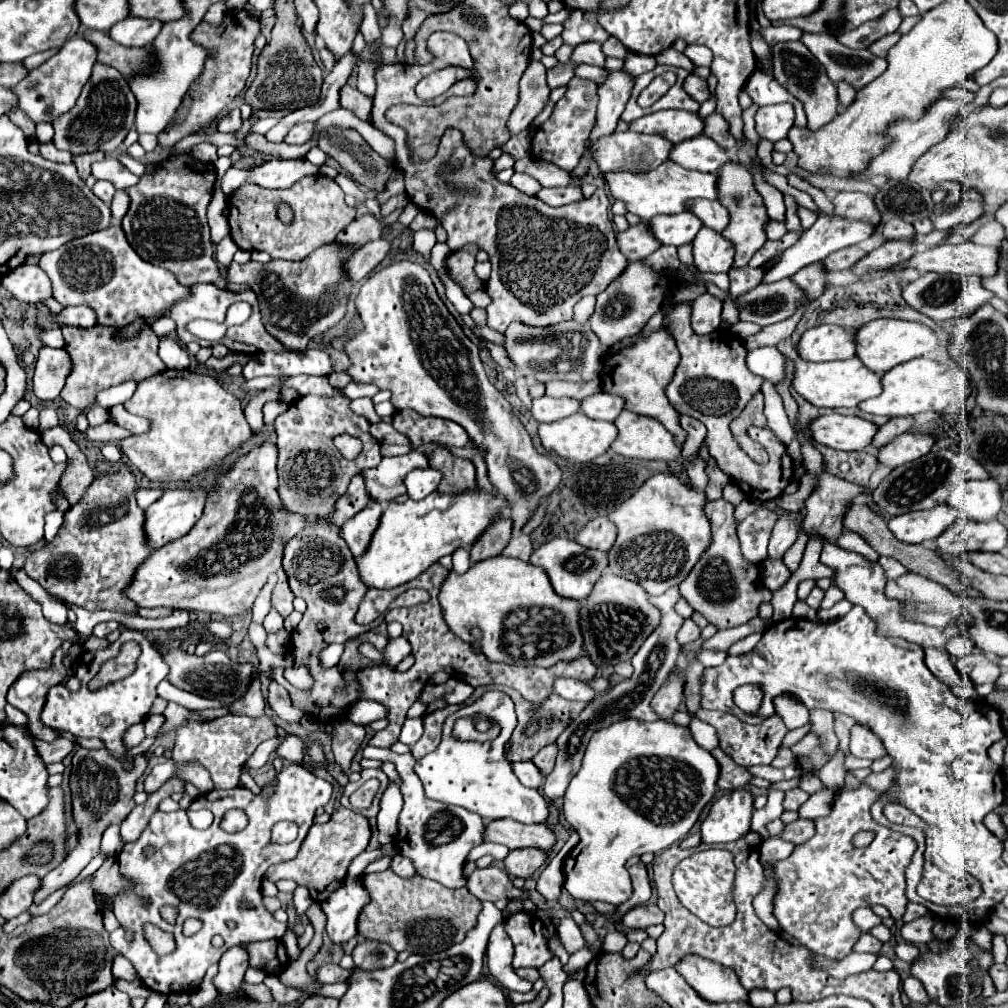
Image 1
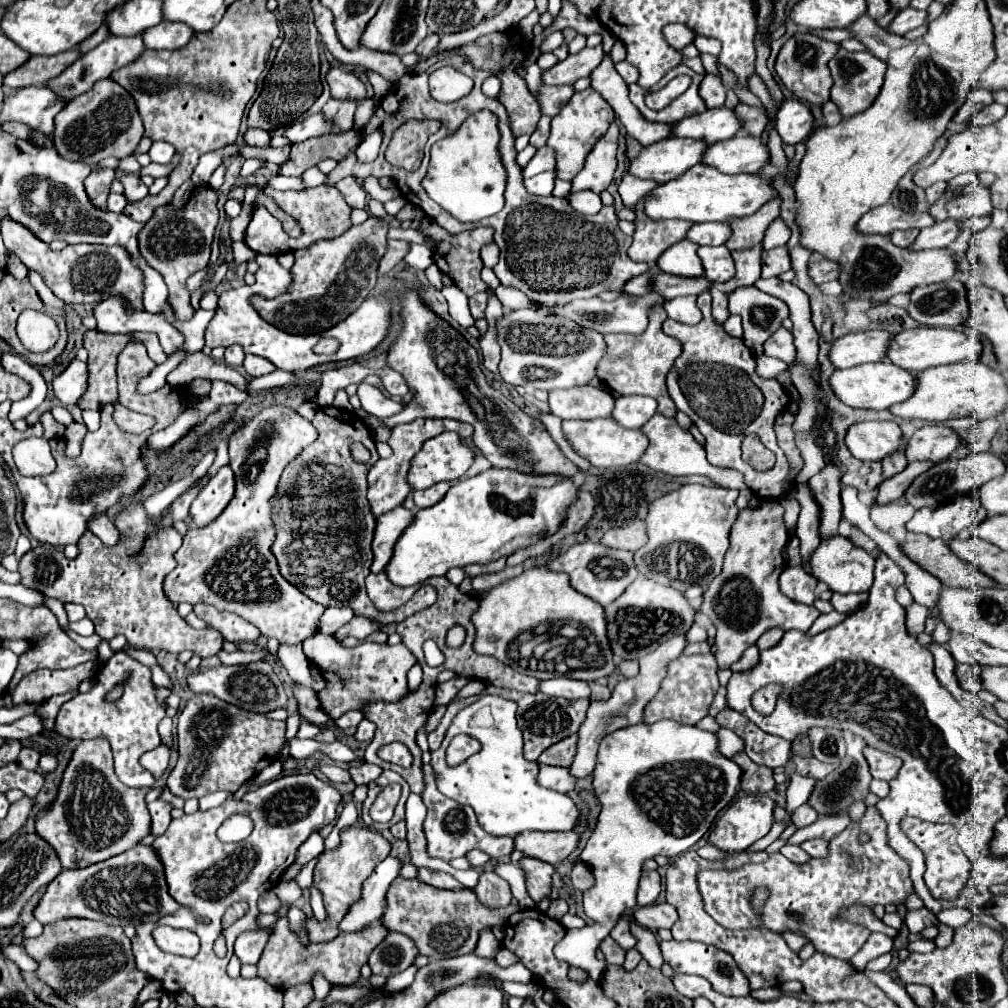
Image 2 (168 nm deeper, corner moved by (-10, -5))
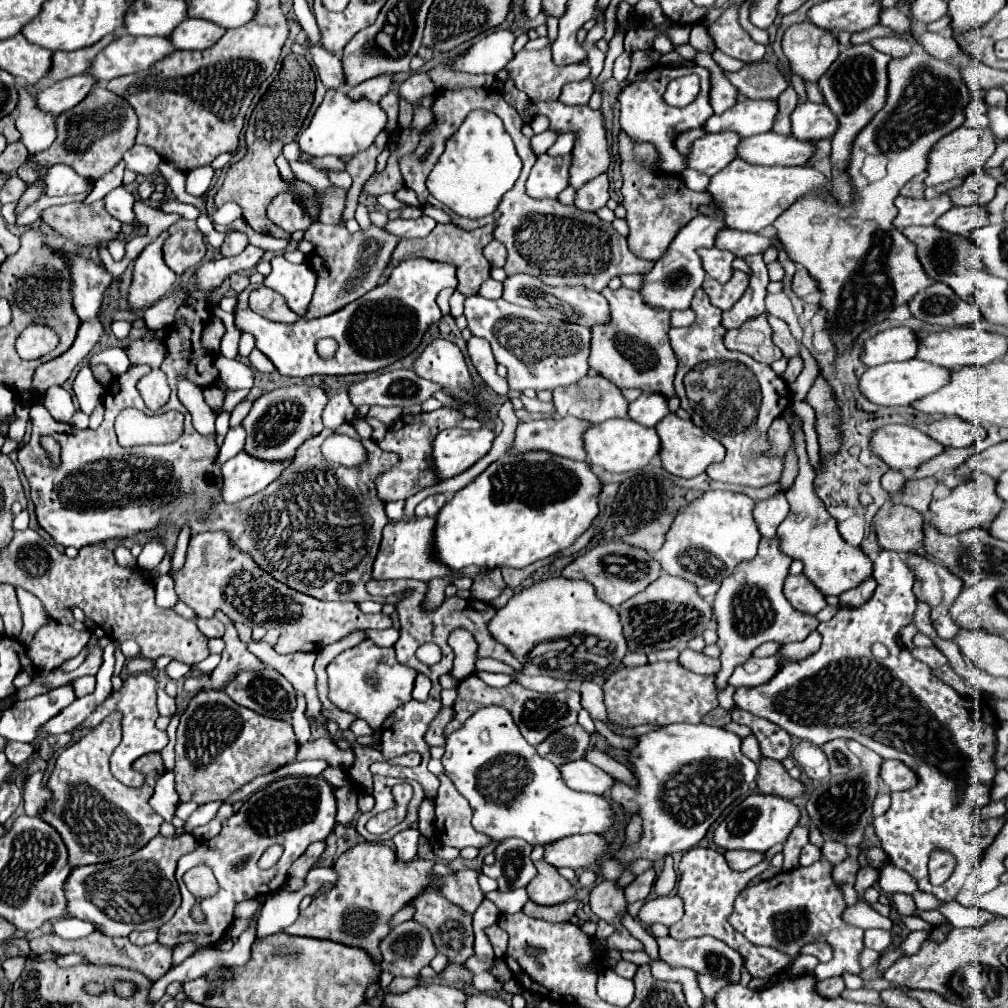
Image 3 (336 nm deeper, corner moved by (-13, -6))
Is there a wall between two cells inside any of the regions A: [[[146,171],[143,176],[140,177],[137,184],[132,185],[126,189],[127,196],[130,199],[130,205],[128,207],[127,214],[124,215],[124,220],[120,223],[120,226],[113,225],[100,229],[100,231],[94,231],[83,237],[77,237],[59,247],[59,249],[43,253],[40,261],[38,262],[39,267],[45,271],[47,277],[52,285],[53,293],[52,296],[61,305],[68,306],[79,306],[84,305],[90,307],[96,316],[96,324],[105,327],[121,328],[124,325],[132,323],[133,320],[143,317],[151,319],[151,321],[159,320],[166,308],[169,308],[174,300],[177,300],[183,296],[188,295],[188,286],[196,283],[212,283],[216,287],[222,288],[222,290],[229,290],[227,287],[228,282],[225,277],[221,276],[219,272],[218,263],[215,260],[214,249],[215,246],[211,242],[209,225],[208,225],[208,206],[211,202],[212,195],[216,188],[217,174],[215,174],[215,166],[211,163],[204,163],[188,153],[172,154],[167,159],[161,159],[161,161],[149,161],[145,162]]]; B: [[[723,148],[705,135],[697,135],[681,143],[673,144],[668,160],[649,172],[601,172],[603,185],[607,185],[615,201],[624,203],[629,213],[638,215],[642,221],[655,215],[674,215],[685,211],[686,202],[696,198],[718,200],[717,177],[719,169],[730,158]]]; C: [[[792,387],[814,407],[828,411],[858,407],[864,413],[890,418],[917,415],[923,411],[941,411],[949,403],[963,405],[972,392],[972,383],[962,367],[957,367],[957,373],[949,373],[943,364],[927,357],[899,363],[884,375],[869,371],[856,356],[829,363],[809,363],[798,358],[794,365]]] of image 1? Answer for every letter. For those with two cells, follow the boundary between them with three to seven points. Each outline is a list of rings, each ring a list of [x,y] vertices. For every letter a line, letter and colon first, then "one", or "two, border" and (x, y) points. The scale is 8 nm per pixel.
A: two, border (119, 226), (123, 229), (126, 241), (141, 257), (166, 268), (187, 288)
B: two, border (668, 160), (670, 159), (687, 169), (712, 172), (715, 175)
C: two, border (882, 375), (880, 377), (880, 392), (873, 397), (863, 400), (858, 406)

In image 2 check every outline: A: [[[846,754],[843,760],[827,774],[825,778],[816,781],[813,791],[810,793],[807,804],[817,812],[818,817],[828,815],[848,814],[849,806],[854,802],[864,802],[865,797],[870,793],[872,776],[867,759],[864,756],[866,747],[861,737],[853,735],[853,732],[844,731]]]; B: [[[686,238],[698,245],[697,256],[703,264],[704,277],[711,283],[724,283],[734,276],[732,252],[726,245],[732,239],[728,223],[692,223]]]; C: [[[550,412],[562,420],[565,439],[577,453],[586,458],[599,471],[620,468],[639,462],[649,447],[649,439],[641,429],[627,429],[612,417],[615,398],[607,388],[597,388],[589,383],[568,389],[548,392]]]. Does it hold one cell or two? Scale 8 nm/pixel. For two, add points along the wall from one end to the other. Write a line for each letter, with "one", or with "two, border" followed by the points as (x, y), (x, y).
A: one
B: two, border (725, 245), (701, 245), (698, 247)
C: two, border (611, 417), (585, 420), (567, 418), (562, 421)

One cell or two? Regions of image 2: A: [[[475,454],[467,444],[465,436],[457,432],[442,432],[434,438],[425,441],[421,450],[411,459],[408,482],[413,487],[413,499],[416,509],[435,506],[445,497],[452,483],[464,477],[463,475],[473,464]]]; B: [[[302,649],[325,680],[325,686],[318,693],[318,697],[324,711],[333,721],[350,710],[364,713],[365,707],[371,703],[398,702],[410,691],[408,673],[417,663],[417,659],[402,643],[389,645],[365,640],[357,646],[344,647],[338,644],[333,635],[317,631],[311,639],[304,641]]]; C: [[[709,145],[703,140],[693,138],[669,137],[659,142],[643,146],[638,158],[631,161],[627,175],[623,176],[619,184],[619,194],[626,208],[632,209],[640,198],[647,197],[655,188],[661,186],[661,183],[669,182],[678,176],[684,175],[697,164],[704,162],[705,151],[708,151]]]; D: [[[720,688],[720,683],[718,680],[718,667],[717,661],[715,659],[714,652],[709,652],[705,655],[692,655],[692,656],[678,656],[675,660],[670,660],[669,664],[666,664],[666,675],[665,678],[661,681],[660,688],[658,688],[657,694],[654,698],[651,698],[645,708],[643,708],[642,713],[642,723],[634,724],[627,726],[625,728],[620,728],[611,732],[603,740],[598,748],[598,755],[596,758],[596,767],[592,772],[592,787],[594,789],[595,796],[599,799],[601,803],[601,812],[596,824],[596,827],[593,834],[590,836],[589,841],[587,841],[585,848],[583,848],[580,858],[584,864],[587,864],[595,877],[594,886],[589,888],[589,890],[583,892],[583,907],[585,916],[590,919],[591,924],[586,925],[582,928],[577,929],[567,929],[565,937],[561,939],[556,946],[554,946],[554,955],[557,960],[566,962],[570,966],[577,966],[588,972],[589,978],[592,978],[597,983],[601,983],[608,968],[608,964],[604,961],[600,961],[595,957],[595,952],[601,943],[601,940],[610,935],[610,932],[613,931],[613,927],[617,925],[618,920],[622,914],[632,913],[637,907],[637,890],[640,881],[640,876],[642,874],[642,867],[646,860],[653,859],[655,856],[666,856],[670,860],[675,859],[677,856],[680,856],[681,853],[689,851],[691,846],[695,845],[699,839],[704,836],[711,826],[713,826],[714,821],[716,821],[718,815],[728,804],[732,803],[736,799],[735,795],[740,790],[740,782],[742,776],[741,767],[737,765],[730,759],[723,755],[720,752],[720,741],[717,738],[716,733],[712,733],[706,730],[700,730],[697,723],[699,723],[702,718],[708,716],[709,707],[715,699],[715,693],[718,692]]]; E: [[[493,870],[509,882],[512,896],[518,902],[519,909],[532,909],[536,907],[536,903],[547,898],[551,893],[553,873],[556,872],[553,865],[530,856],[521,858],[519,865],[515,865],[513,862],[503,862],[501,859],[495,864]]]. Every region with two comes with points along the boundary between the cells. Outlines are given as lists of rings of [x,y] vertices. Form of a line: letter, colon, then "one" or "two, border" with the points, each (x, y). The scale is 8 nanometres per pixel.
A: two, border (451, 483), (443, 480), (424, 489), (415, 489), (413, 491)
B: one
C: two, border (627, 173), (638, 177), (650, 178), (660, 183)
D: two, border (642, 723), (652, 723), (660, 719), (669, 718), (695, 725)
E: two, border (519, 864), (519, 867), (525, 874), (525, 889), (528, 895), (536, 902)

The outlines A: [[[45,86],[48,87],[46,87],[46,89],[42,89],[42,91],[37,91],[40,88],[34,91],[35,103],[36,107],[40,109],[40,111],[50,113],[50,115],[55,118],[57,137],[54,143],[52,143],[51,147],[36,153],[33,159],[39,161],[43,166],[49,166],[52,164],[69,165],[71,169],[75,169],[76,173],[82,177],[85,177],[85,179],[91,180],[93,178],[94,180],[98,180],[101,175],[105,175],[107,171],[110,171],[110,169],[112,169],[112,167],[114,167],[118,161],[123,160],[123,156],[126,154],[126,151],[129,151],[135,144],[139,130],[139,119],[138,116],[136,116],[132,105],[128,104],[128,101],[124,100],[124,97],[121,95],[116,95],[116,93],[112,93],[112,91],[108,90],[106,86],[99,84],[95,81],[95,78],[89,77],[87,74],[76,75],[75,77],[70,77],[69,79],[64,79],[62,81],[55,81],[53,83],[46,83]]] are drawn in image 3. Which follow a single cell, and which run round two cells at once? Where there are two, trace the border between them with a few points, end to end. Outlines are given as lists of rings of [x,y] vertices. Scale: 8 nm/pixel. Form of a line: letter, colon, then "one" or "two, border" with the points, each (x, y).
A: two, border (97, 82), (74, 107), (54, 117)

